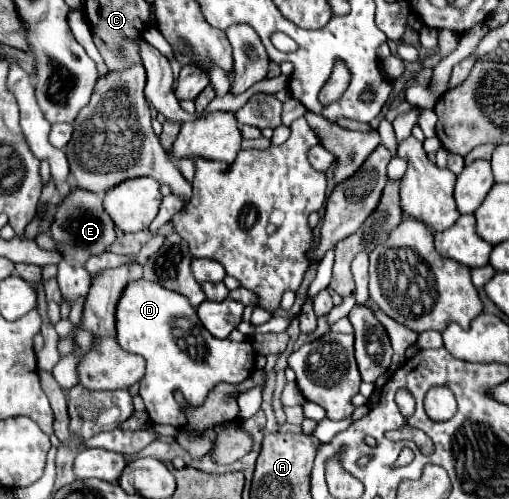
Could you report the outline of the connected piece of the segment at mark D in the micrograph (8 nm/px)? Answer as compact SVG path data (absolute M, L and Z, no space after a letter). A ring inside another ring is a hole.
M145 279L131 281L123 289L115 307L115 329L121 349L137 353L147 361L145 375L139 381L139 395L153 423L183 427L187 419L183 405L175 401L177 391L183 393L185 405L199 407L199 401L207 399L215 385L245 381L255 363L255 349L247 335L233 331L225 339L213 337L183 295Z

